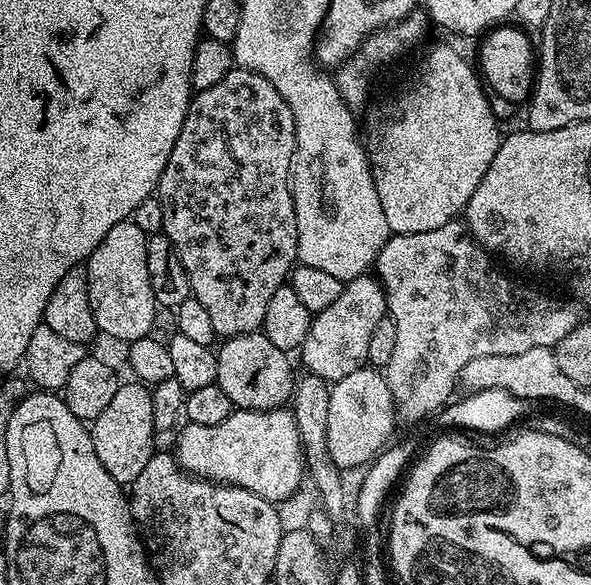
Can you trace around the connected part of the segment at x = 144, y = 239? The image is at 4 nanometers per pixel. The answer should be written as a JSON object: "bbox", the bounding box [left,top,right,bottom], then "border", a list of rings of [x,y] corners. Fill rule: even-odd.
{"bbox":[86,219,158,345],"border":[[[127,219],[114,225],[86,260],[90,309],[94,309],[97,332],[117,339],[121,345],[149,338],[156,323],[158,308],[154,289],[150,289],[150,269],[146,269],[148,237],[147,230],[143,231],[136,221]]]}

